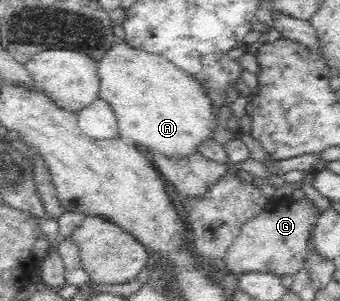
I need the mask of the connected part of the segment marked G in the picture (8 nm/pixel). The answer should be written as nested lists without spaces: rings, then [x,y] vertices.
[[[276,200],[270,203],[260,215],[244,223],[222,257],[231,278],[245,272],[272,273],[279,278],[282,275],[293,277],[305,269],[304,257],[311,242],[316,215],[318,209],[310,210],[306,202]]]

